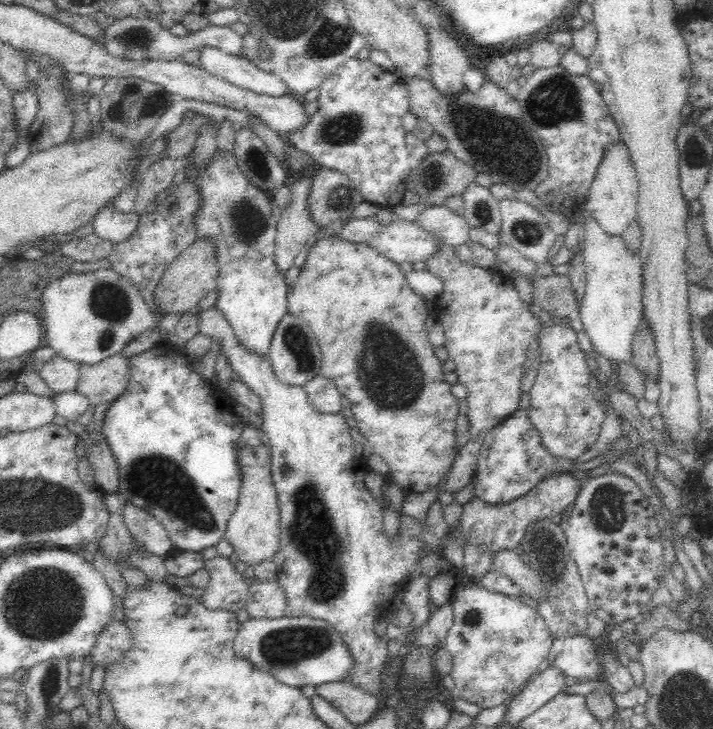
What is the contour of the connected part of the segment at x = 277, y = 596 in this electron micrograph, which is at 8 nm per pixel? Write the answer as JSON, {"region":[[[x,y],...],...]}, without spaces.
{"region":[[[278,580],[272,582],[253,581],[248,590],[245,609],[252,618],[284,618],[288,606],[285,591],[279,586]]]}

